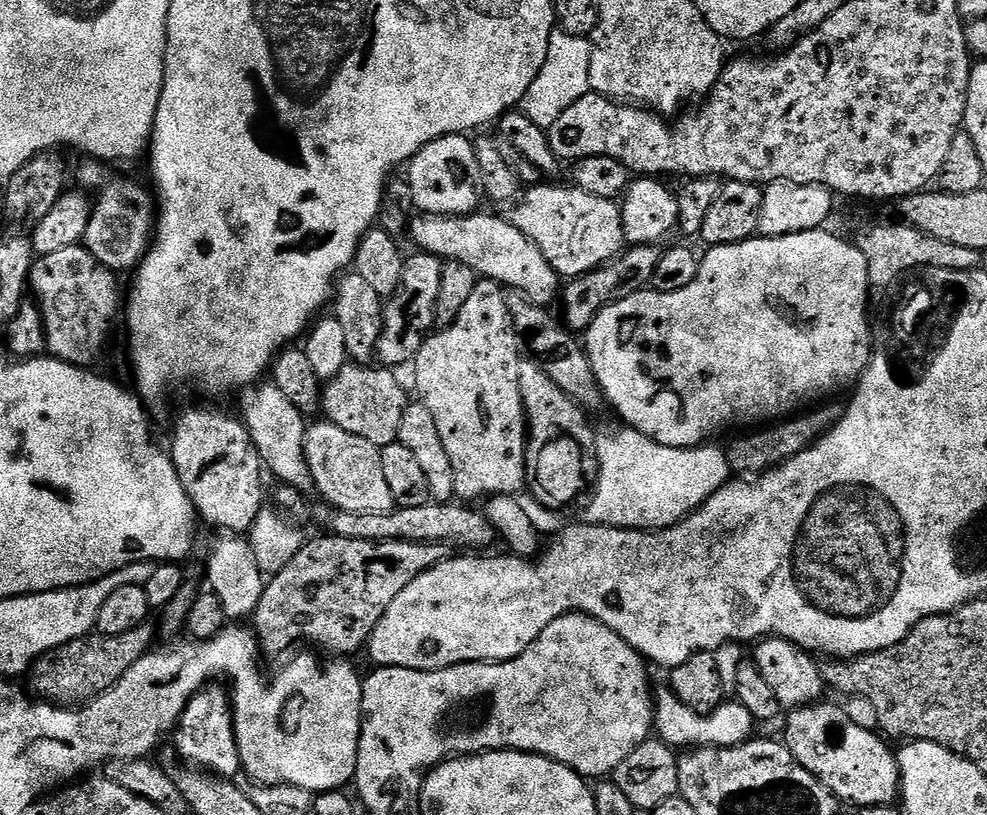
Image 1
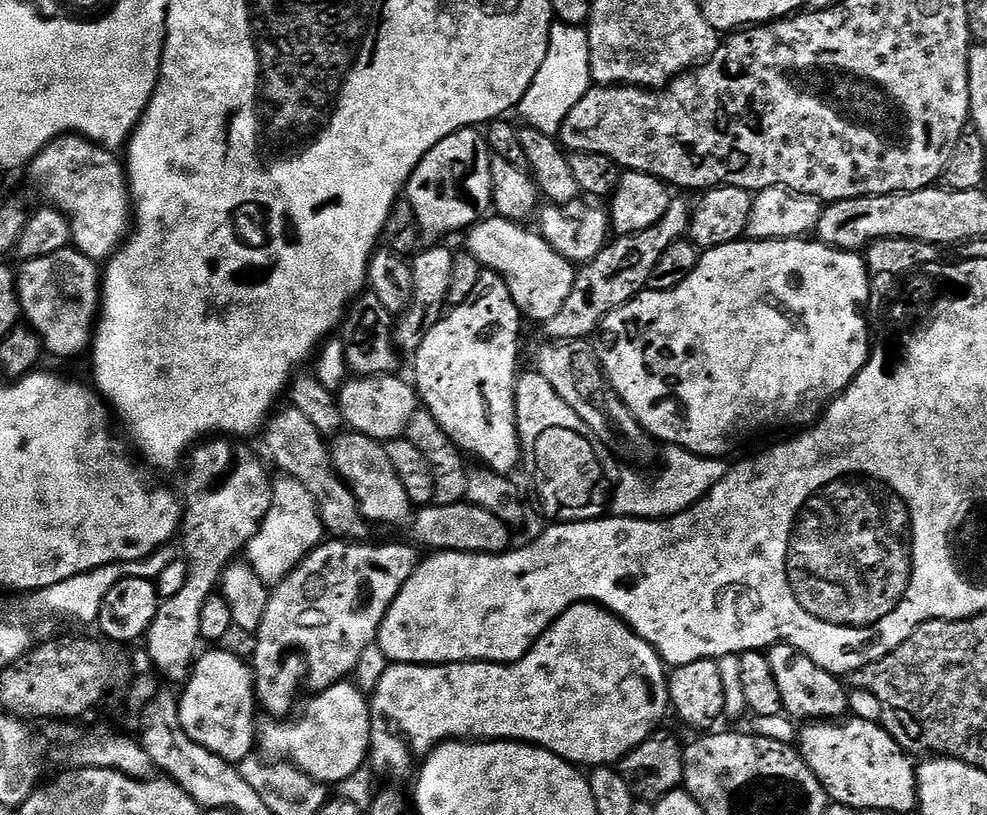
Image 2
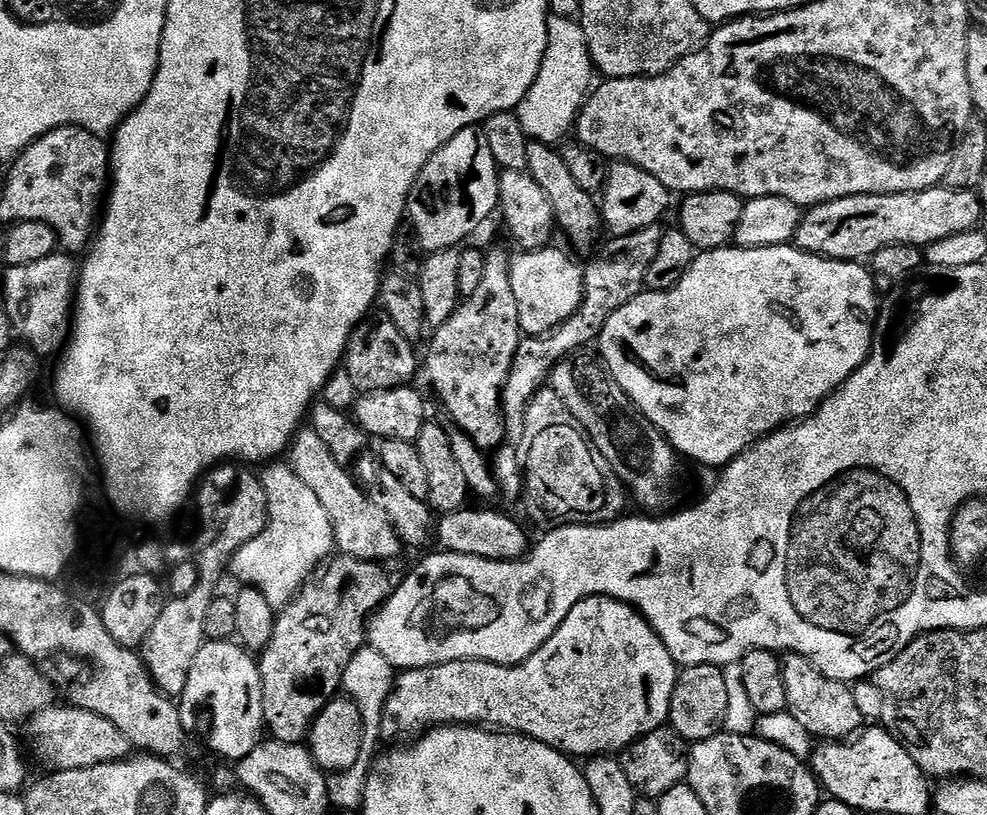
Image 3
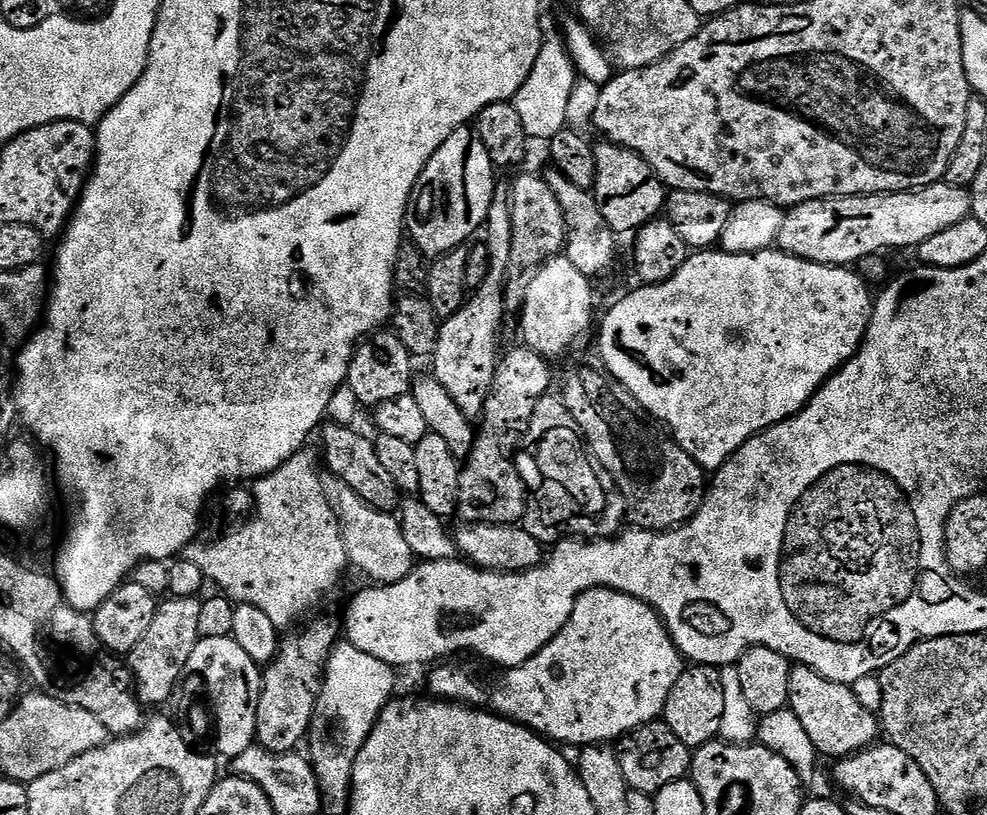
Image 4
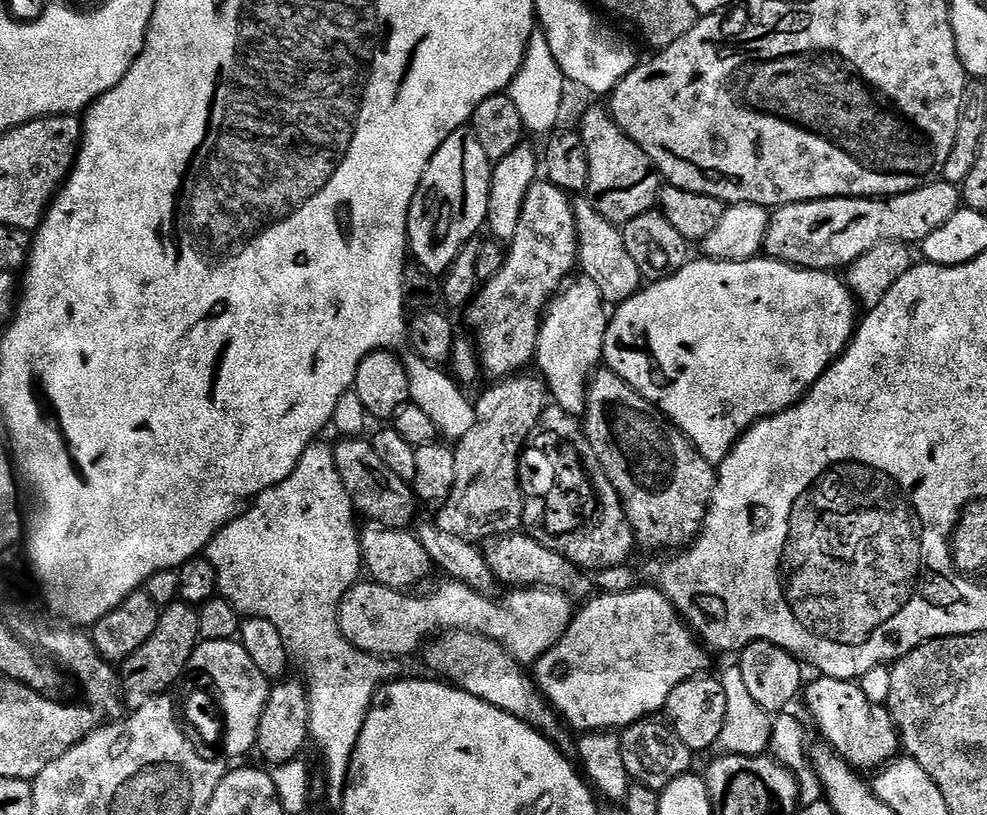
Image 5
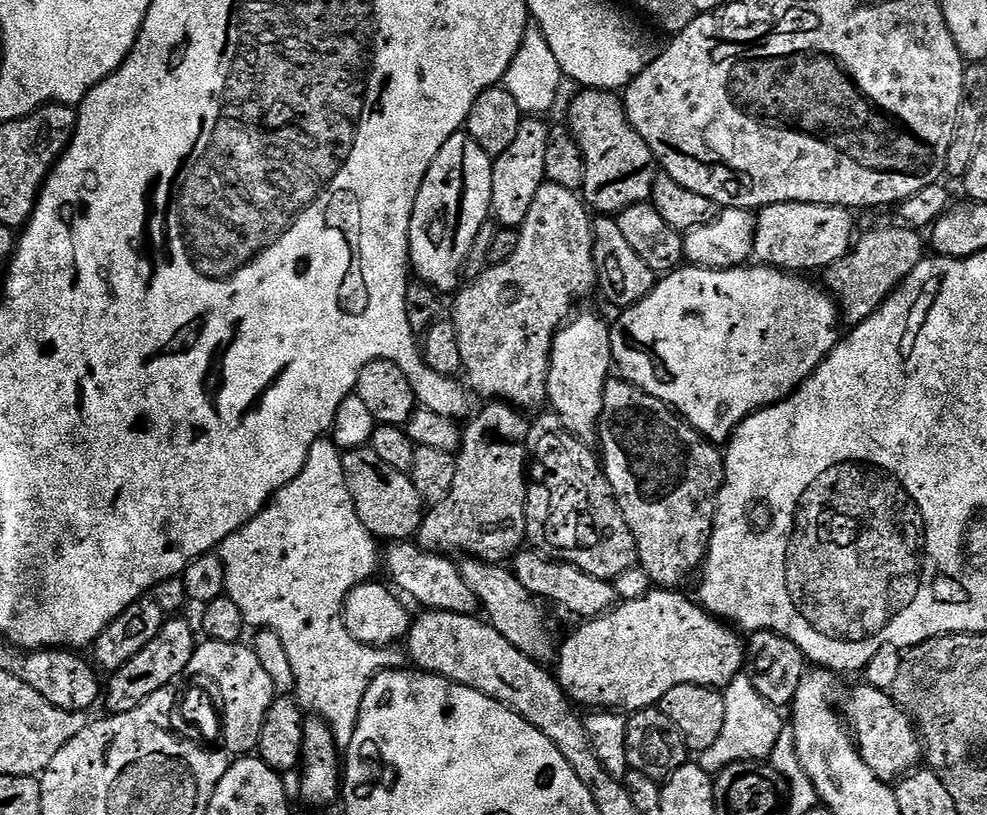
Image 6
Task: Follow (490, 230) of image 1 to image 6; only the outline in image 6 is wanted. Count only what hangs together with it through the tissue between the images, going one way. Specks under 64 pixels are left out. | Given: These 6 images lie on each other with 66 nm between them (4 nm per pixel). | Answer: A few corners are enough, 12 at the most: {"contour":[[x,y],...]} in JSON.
{"contour":[[573,315],[552,339],[551,411],[595,441],[613,371],[612,329]]}

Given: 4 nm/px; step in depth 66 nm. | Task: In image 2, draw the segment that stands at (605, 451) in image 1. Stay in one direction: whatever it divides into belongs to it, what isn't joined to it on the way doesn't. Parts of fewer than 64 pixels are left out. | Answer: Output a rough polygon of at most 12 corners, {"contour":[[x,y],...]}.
{"contour":[[667,449],[653,480],[624,472],[613,516],[662,520],[692,508],[726,471],[723,459]]}

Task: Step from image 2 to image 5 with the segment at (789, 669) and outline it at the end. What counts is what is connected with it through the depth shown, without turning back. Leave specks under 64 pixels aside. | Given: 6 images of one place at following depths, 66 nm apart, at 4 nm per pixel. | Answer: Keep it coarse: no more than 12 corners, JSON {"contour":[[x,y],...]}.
{"contour":[[817,675],[802,700],[856,770],[897,759],[900,731],[859,683]]}

